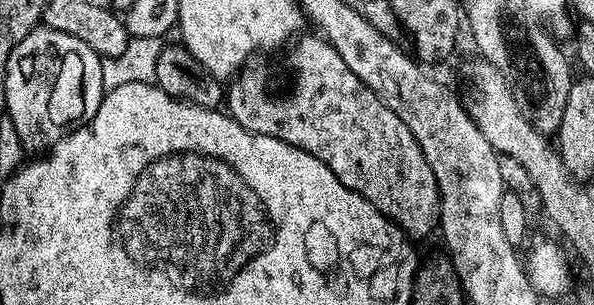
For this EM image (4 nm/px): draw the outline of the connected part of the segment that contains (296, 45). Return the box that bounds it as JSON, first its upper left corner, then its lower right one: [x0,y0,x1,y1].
[227,35,441,237]

